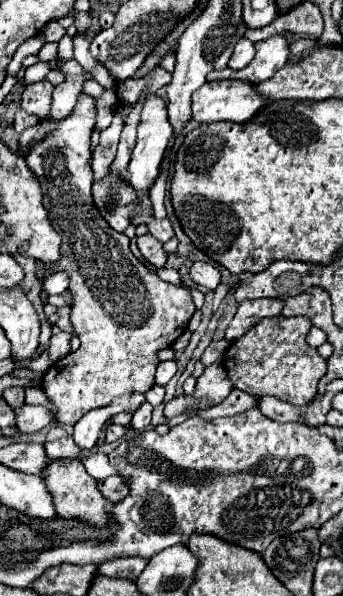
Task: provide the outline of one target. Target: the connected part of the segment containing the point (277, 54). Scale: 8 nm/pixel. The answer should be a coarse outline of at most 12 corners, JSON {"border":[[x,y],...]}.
{"border":[[274,34],[256,42],[256,58],[242,70],[208,78],[262,82],[288,62],[288,40]]}

